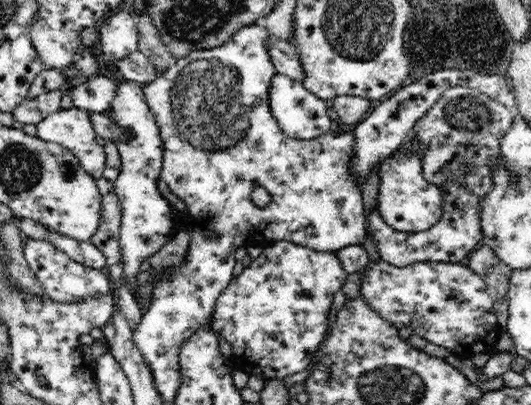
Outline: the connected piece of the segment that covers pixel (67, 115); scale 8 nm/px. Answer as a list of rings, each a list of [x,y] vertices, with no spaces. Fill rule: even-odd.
[[[71,107],[68,109],[60,109],[48,115],[46,119],[36,124],[38,138],[44,141],[54,142],[64,146],[74,157],[78,158],[80,166],[86,173],[94,179],[100,179],[106,165],[106,154],[104,148],[96,142],[96,131],[92,128],[92,120],[90,120],[92,112],[84,109]]]

